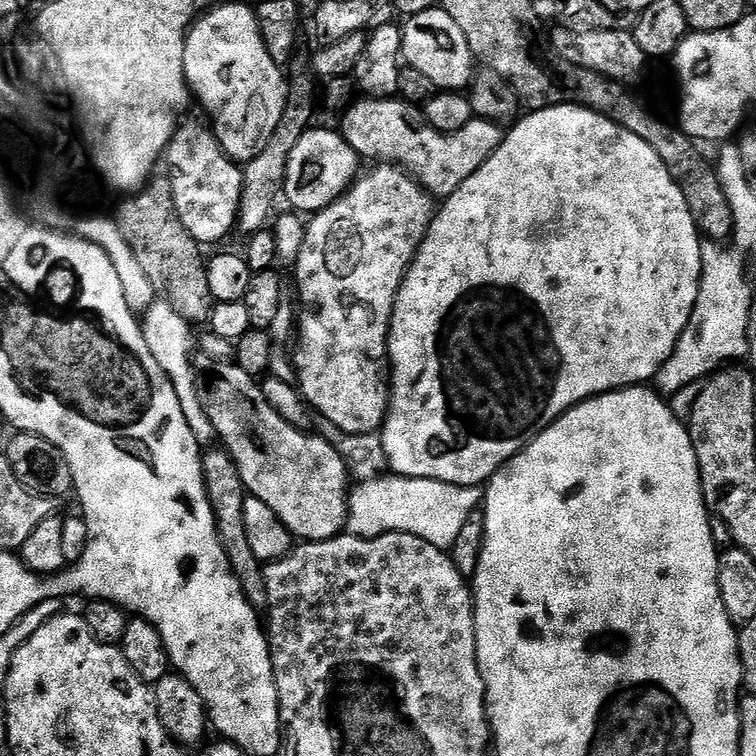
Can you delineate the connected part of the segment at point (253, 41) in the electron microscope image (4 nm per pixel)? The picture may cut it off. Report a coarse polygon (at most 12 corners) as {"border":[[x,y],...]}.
{"border":[[248,4],[209,8],[184,76],[222,150],[247,162],[288,105]]}

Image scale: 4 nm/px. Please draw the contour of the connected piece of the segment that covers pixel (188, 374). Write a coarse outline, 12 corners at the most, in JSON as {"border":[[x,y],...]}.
{"border":[[160,298],[143,313],[150,354],[172,379],[201,445],[214,440],[188,361],[188,321]]}

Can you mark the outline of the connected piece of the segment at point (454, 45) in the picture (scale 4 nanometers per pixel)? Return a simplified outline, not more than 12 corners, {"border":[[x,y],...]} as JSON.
{"border":[[433,6],[407,17],[403,63],[437,89],[464,90],[478,61]]}

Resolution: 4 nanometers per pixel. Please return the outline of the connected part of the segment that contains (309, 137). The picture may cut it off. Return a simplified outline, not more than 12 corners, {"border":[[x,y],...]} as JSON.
{"border":[[313,126],[290,154],[282,193],[315,214],[357,179],[361,157]]}

